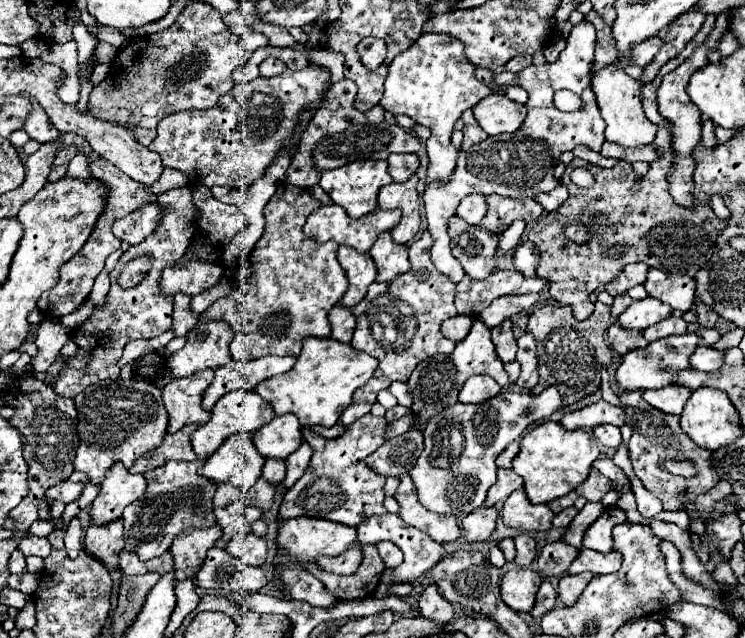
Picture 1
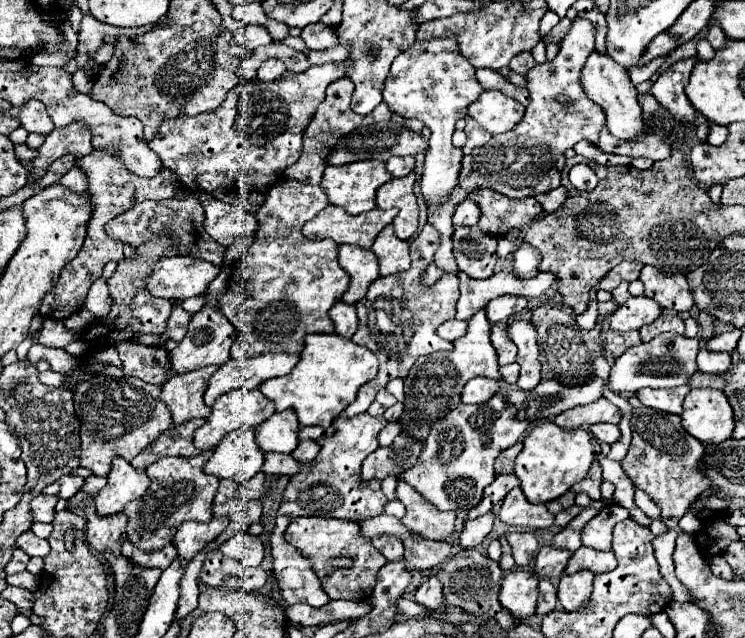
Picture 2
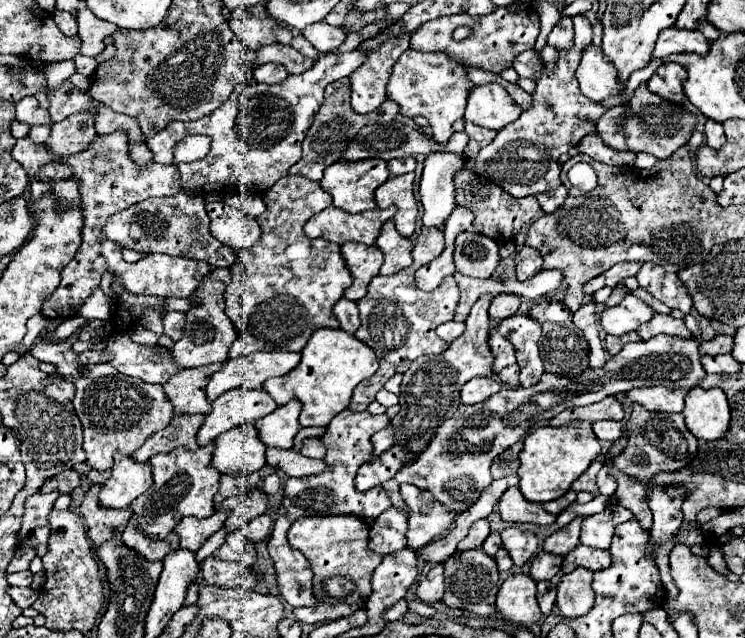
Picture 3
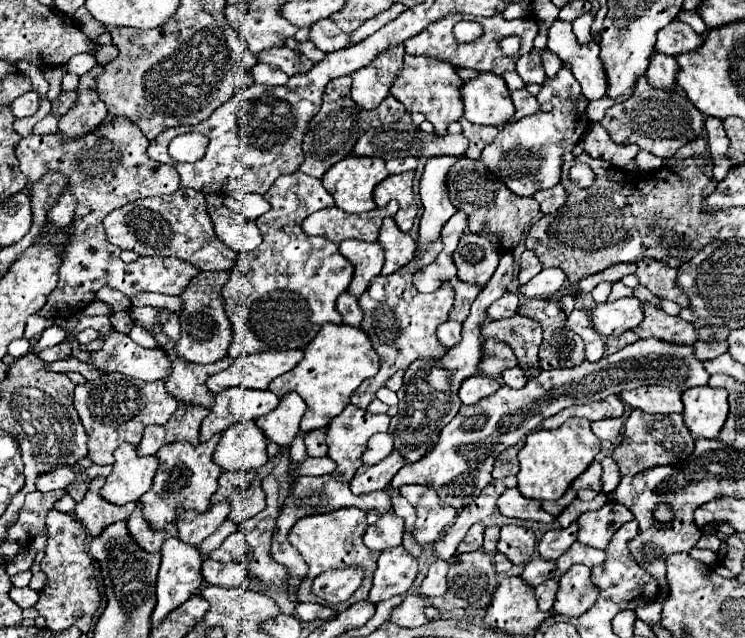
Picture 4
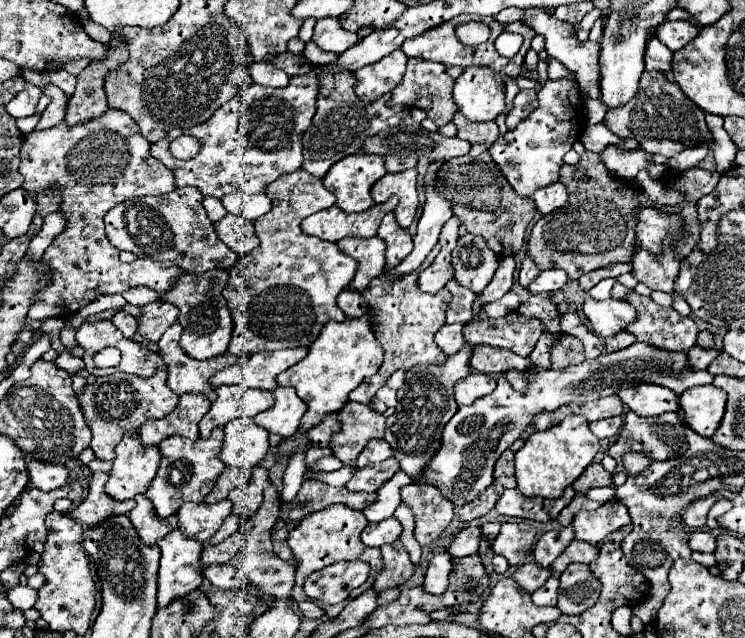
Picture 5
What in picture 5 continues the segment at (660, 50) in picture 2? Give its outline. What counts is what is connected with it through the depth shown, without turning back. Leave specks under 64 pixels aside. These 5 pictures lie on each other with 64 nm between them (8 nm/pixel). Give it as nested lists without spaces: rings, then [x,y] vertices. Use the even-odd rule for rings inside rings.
[[[664,22],[660,24],[660,28],[656,28],[656,36],[660,38],[662,44],[666,44],[672,52],[680,50],[682,46],[686,46],[694,36],[698,34],[698,28],[692,22]]]

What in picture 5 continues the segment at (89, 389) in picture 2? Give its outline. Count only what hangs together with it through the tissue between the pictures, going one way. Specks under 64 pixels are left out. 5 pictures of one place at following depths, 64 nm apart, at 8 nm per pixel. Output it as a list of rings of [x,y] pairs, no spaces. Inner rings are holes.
[[[160,368],[160,372],[156,372],[156,376],[150,376],[150,378],[110,374],[110,376],[96,378],[94,384],[86,384],[84,392],[78,396],[78,402],[84,412],[86,424],[92,430],[90,448],[94,450],[96,458],[114,460],[114,448],[122,440],[122,434],[126,430],[138,432],[144,420],[162,418],[176,408],[178,396],[168,388],[166,376],[168,376],[168,370]]]

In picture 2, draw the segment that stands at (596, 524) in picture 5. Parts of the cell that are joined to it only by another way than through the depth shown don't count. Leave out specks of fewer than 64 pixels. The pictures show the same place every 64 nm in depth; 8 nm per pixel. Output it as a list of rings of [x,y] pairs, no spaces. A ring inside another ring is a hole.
[[[606,504],[582,530],[582,544],[594,550],[610,550],[614,524],[630,518],[626,508],[618,504]]]

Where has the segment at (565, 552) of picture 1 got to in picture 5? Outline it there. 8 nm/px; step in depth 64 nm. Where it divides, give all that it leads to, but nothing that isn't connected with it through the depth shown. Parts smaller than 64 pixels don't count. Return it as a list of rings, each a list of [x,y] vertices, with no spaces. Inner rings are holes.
[[[526,562],[526,564],[518,566],[518,570],[510,578],[518,584],[520,590],[532,594],[532,592],[536,592],[550,578],[550,574],[552,572],[548,568],[540,568],[534,562]]]

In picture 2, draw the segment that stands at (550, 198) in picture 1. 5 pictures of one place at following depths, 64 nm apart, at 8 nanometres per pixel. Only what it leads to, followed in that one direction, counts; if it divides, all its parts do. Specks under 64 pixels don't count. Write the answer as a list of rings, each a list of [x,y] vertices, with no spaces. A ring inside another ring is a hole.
[[[560,186],[560,188],[550,190],[550,192],[546,192],[546,194],[538,194],[536,200],[542,204],[544,212],[554,212],[554,210],[558,210],[558,208],[564,204],[566,194],[568,194],[568,190],[566,190],[564,186]]]

